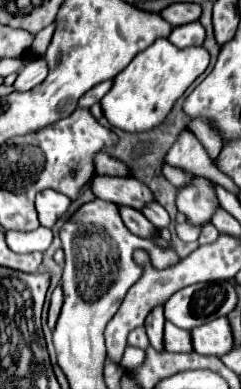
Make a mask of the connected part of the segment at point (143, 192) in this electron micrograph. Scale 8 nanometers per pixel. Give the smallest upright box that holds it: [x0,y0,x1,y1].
[91,174,155,210]

